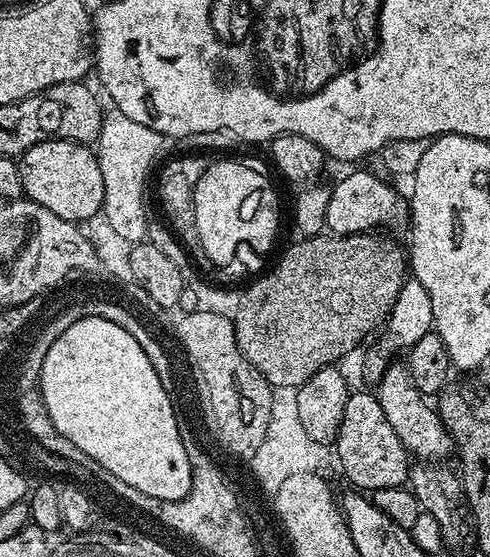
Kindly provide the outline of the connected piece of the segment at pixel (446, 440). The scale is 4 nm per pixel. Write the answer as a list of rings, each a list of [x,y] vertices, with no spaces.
[[[391,362],[381,379],[376,383],[376,394],[380,401],[380,409],[384,409],[384,417],[392,425],[396,437],[405,445],[407,452],[418,461],[446,461],[452,455],[450,430],[442,424],[442,417],[433,406],[416,389],[410,376],[410,370],[401,362]]]

